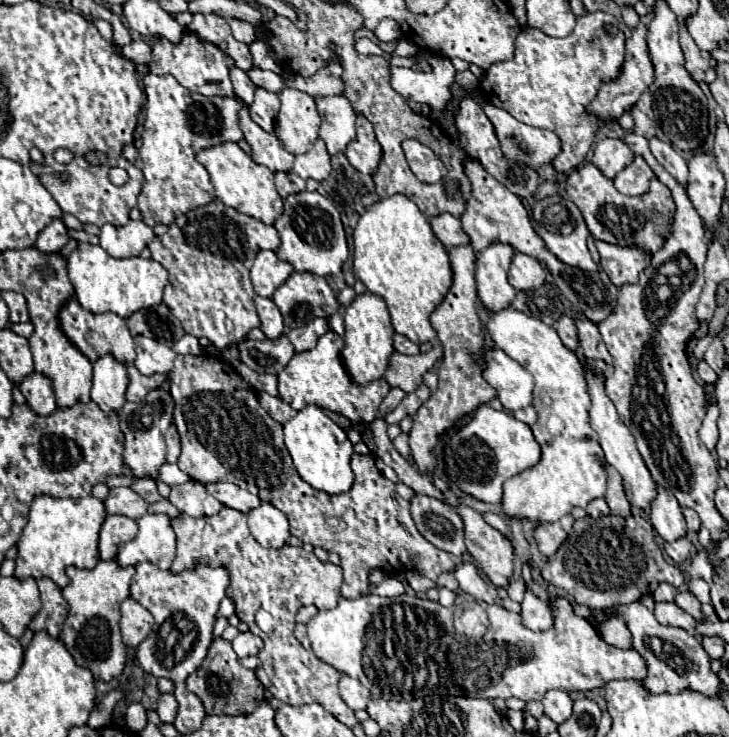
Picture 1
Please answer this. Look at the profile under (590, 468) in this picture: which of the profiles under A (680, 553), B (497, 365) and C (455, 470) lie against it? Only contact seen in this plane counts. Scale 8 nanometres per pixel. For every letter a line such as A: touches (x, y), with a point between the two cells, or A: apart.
A: apart
B: touches (521, 366)
C: touches (526, 468)

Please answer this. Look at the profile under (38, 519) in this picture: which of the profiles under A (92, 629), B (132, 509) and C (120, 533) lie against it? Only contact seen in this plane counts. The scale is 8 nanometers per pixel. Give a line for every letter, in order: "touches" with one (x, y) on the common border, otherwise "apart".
A: touches (79, 568)
B: touches (105, 507)
C: touches (98, 536)

